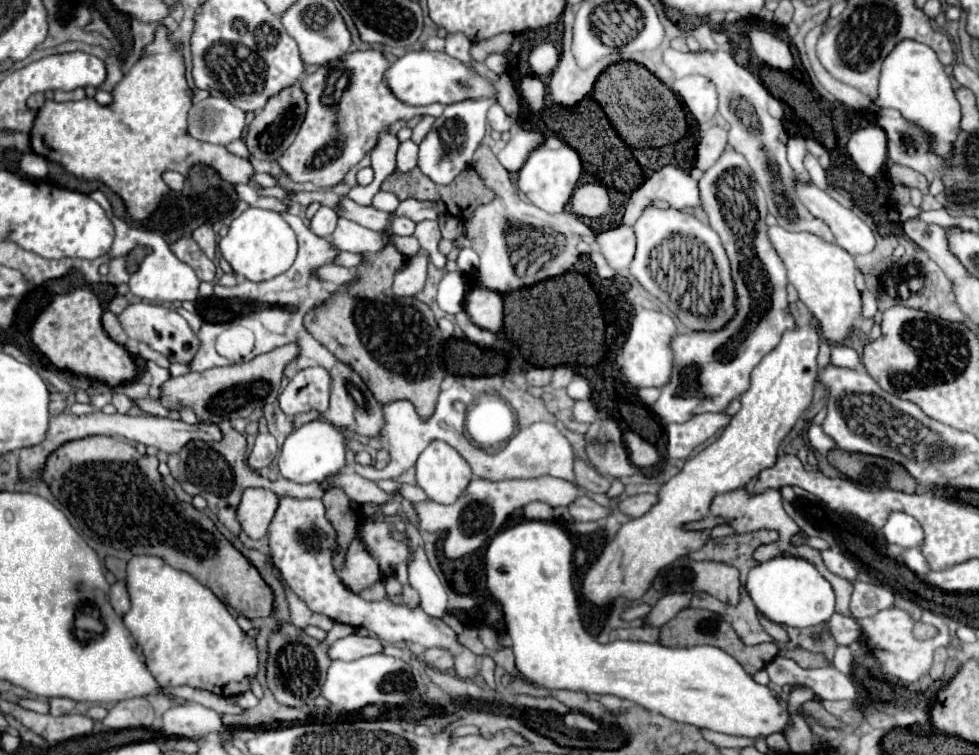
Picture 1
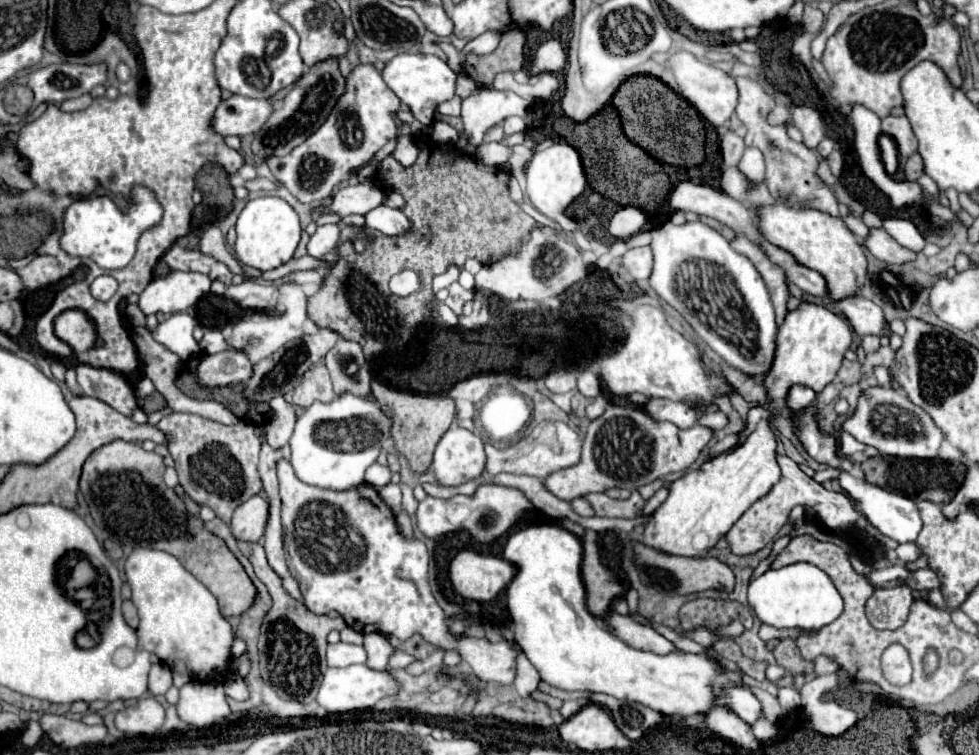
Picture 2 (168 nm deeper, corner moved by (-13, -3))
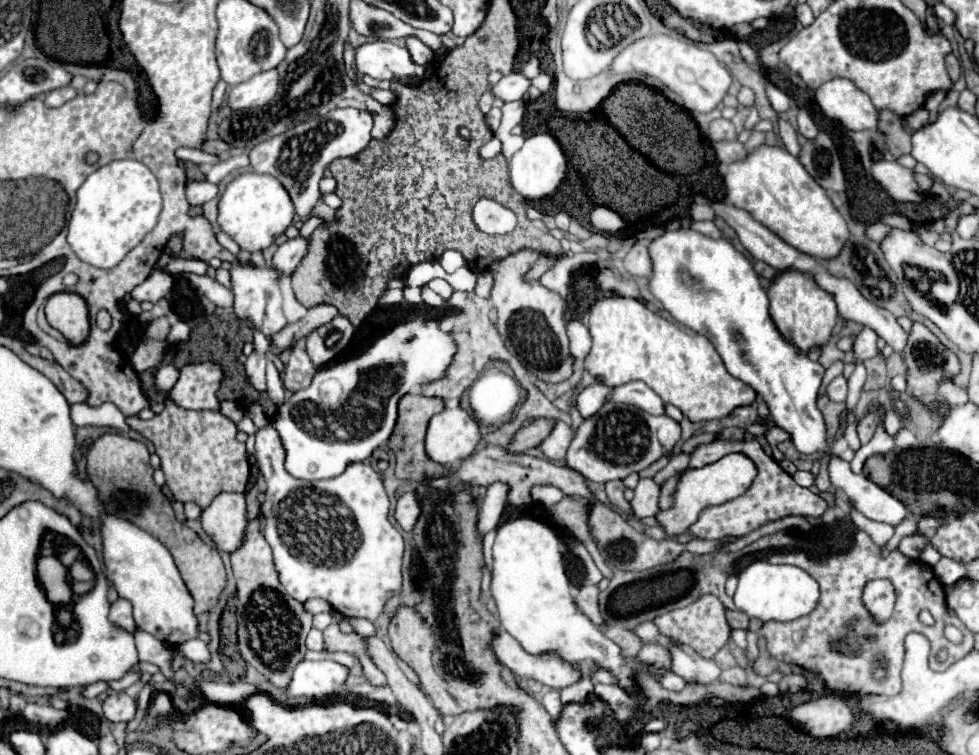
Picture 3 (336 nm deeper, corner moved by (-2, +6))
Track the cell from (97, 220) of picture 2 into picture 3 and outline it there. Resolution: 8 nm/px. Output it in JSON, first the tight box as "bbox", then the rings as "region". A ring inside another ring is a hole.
{"bbox":[68,160,162,268],"region":[[[116,160],[108,168],[100,168],[86,178],[78,188],[76,206],[68,220],[68,244],[80,260],[96,268],[114,268],[122,258],[156,226],[162,208],[162,198],[158,192],[156,176],[138,160]]]}

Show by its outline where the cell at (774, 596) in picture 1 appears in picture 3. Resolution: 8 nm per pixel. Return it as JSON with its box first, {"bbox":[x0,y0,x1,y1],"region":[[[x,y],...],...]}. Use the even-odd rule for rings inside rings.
{"bbox":[734,560,820,622],"region":[[[756,560],[738,574],[738,588],[734,592],[734,604],[738,610],[746,612],[750,618],[760,618],[762,622],[790,622],[808,616],[820,600],[818,582],[798,566],[770,564],[766,560]]]}

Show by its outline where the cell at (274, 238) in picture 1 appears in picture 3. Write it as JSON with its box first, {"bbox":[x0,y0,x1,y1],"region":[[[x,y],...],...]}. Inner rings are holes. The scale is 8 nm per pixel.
{"bbox":[218,172,294,252],"region":[[[250,172],[234,178],[226,186],[218,204],[220,228],[246,252],[262,252],[272,246],[276,238],[282,236],[292,224],[292,218],[294,206],[286,188],[282,188],[282,184],[268,174]]]}

